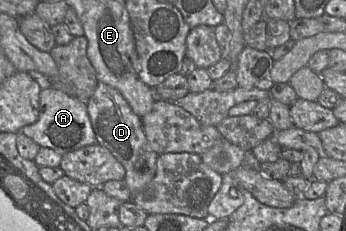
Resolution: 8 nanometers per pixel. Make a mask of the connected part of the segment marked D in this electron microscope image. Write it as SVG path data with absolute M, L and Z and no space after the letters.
M100 82L93 95L87 101L87 111L94 129L96 136L96 143L107 148L113 156L124 166L125 168L125 182L131 192L131 200L134 195L144 189L150 181L154 178L156 172L156 161L158 154L152 151L147 142L141 118L136 115L122 94L115 88Z

